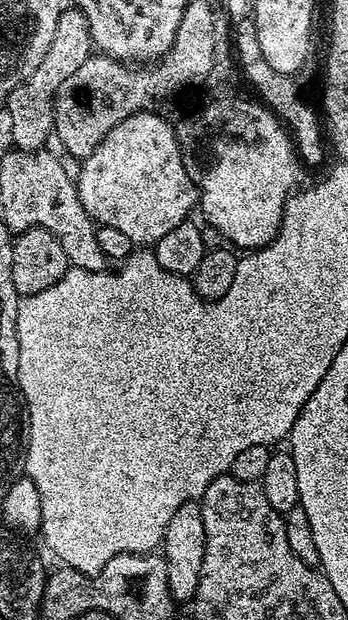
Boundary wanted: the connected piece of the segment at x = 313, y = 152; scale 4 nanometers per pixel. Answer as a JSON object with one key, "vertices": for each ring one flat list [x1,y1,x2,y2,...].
{"vertices":[[241,18,237,24,237,50,236,59,239,61,240,71,244,79,250,84,253,83,252,91,263,101,266,108,269,108,277,116,278,120,285,125,291,133,291,139,295,145,295,151,302,161,309,164,321,164,325,160,325,152,321,149,323,144,323,124,319,119,319,112,312,108,307,101,301,97,301,92,292,83,290,77,284,76,267,58,263,58,263,50,259,46,257,37,257,26,252,19]]}

